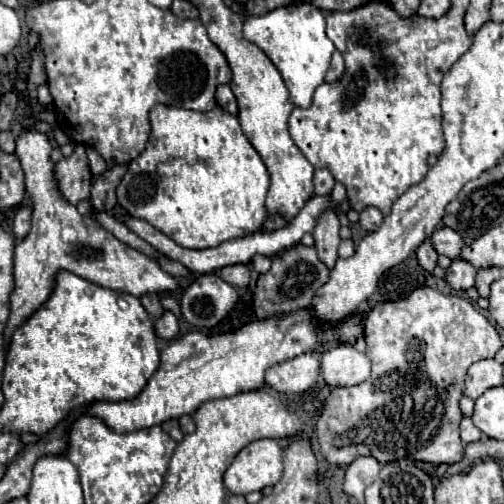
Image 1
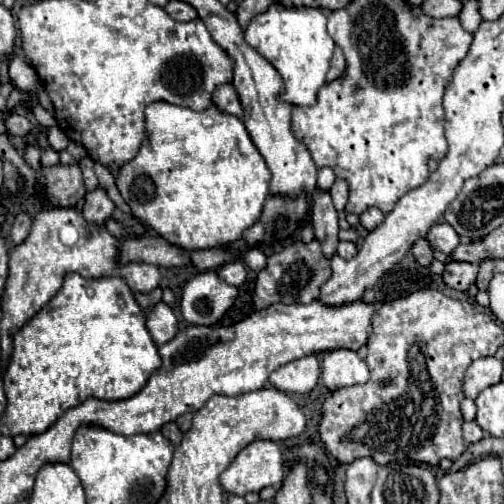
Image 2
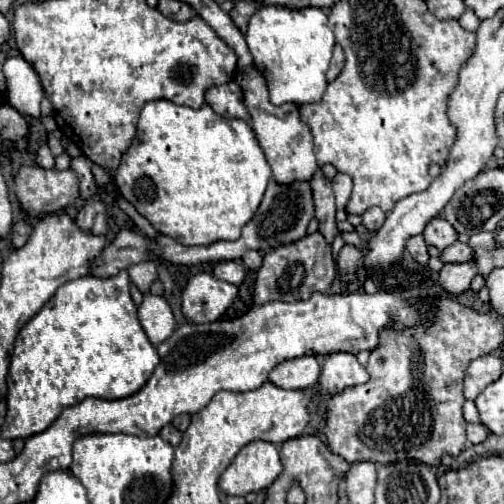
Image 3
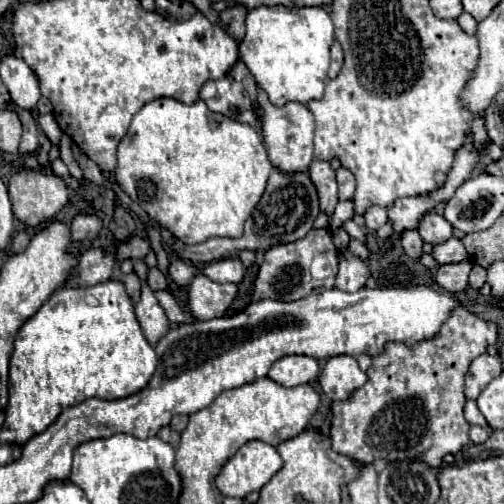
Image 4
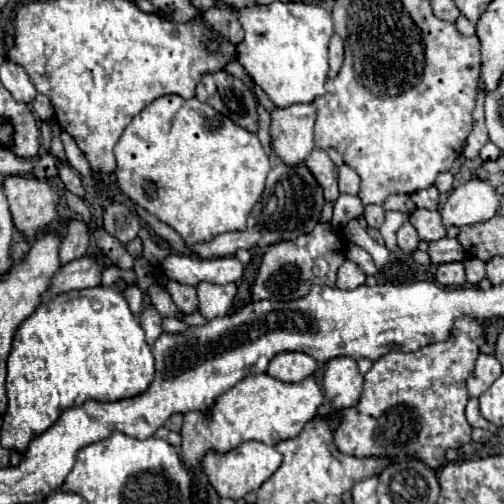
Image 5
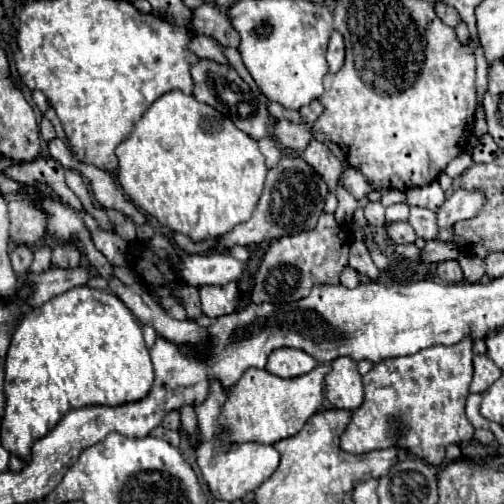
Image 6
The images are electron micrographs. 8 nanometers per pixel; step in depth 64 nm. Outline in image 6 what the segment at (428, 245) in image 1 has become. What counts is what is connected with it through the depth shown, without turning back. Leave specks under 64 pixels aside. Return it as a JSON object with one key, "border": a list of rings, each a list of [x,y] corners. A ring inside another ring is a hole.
{"border":[[[398,222],[392,226],[386,226],[386,232],[396,244],[414,244],[414,240],[416,240],[416,232],[408,222]]]}

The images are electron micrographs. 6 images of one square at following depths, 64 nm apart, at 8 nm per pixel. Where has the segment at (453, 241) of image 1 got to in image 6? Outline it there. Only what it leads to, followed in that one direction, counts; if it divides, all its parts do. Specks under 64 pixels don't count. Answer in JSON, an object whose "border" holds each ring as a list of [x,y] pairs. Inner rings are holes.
{"border":[[[410,208],[410,218],[408,222],[412,224],[412,228],[416,230],[416,234],[420,238],[424,238],[426,242],[428,240],[436,240],[438,238],[438,224],[436,224],[436,212],[428,210],[428,208]]]}

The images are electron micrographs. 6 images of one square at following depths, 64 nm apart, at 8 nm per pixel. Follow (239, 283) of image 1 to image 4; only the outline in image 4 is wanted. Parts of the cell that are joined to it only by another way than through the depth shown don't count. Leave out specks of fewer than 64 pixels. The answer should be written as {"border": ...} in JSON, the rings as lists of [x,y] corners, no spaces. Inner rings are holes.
{"border":[[[230,258],[230,260],[216,260],[216,262],[210,262],[202,268],[202,274],[206,274],[210,280],[214,282],[232,282],[232,284],[238,284],[244,276],[244,266],[238,258]]]}

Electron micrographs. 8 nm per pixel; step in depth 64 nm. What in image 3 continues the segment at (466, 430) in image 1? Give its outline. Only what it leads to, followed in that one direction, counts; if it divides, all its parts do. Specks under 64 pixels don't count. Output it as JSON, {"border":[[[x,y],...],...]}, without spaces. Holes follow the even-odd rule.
{"border":[[[468,424],[466,428],[466,438],[472,444],[480,444],[488,436],[488,430],[482,424]]]}

